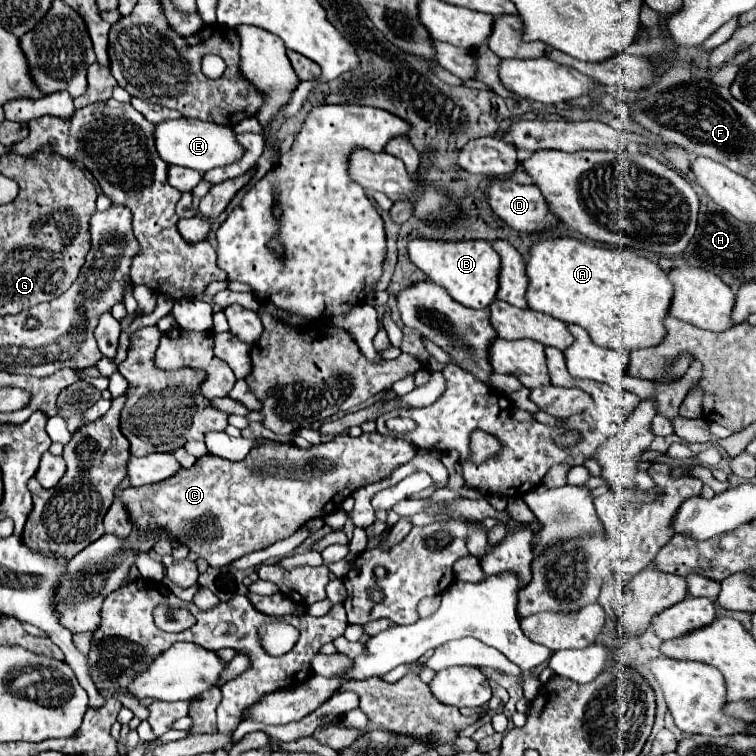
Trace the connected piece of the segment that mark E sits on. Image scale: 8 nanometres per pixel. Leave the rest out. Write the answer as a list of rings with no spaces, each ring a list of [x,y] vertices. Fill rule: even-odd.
[[[181,117],[175,121],[163,121],[163,123],[155,125],[155,145],[157,145],[159,155],[167,163],[197,169],[201,173],[205,173],[213,167],[235,163],[235,161],[239,161],[239,157],[243,157],[243,147],[239,145],[237,135],[231,127],[205,123],[205,121],[197,121],[197,119],[187,119],[187,117]]]

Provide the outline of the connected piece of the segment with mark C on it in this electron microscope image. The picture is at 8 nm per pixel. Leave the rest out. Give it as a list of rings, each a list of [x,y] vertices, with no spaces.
[[[343,433],[329,443],[311,445],[307,449],[301,449],[293,443],[279,443],[273,439],[257,441],[259,445],[253,447],[243,461],[229,461],[207,453],[199,457],[193,467],[181,469],[175,477],[167,477],[167,481],[159,481],[155,485],[121,489],[115,493],[115,499],[123,501],[135,529],[149,529],[159,535],[153,549],[159,557],[173,553],[171,537],[175,537],[175,541],[183,541],[183,545],[187,545],[189,553],[197,553],[197,557],[205,559],[209,567],[217,569],[229,565],[241,555],[269,547],[275,541],[287,539],[309,519],[325,517],[333,509],[341,509],[341,503],[355,489],[383,479],[397,465],[413,459],[417,451],[411,443],[407,443],[401,437],[383,437],[379,433],[363,433],[361,437],[349,437],[347,433]]]

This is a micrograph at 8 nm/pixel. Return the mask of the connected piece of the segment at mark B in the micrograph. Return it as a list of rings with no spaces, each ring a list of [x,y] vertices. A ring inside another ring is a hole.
[[[417,237],[407,245],[411,261],[437,285],[441,285],[457,303],[471,309],[485,309],[497,293],[497,271],[499,255],[493,251],[489,241],[467,239],[467,241],[437,241]]]

